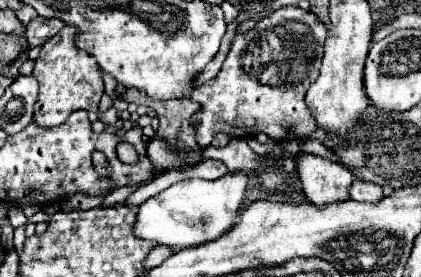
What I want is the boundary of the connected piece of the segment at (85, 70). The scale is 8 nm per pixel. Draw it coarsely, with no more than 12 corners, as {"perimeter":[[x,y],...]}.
{"perimeter":[[64,26],[42,48],[32,76],[40,82],[34,120],[58,126],[72,110],[102,122],[102,72]]}

